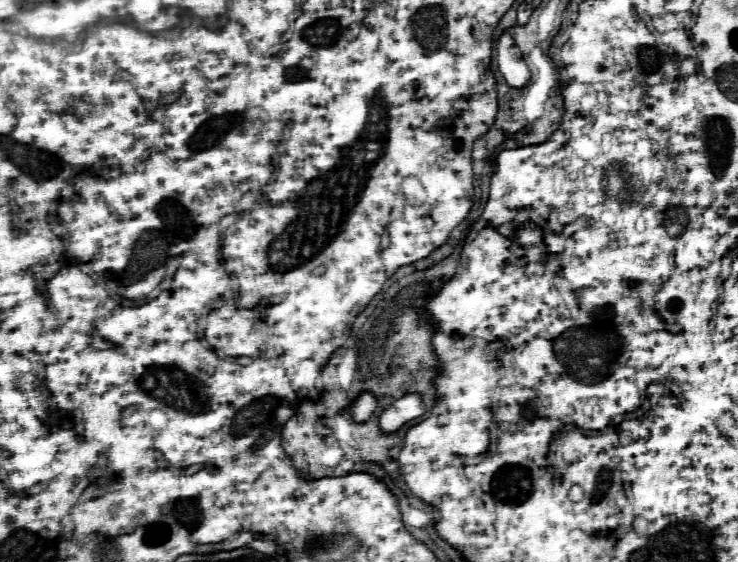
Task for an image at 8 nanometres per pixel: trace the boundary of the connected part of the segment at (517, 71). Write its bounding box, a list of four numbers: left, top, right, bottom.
[498,33,530,89]

